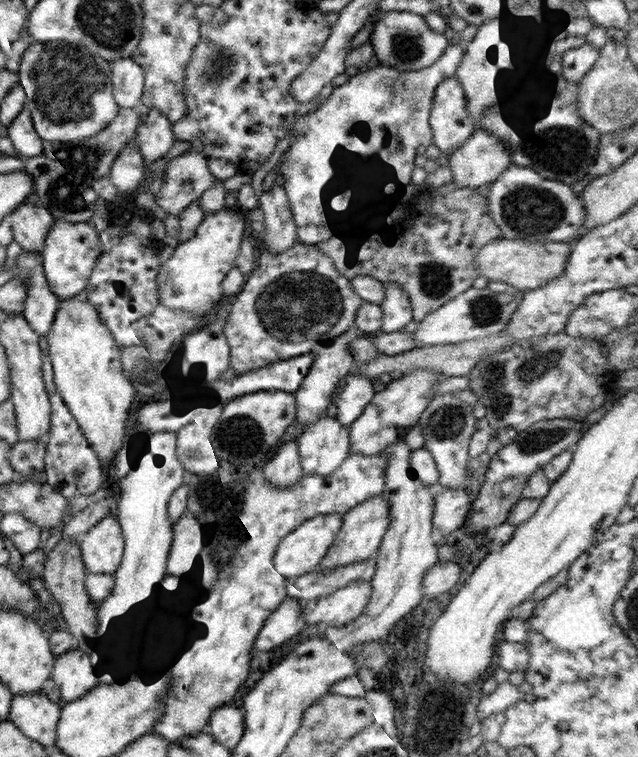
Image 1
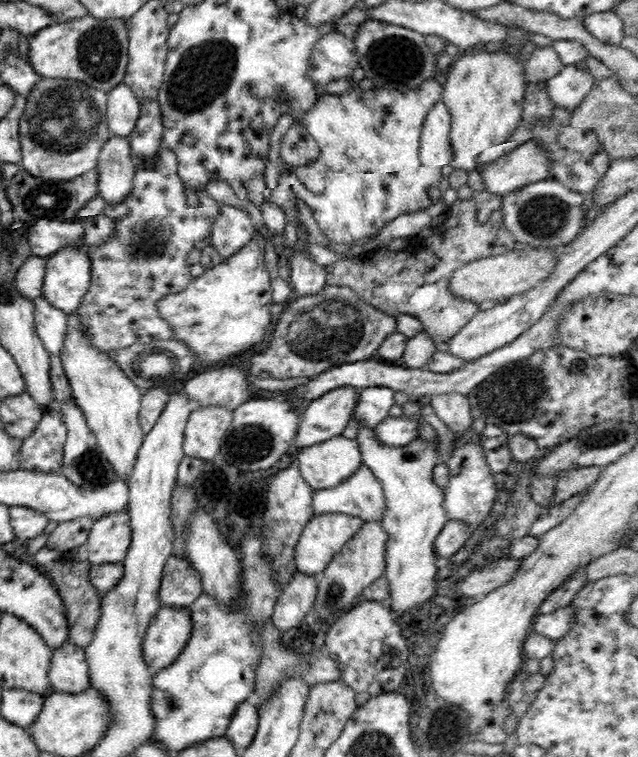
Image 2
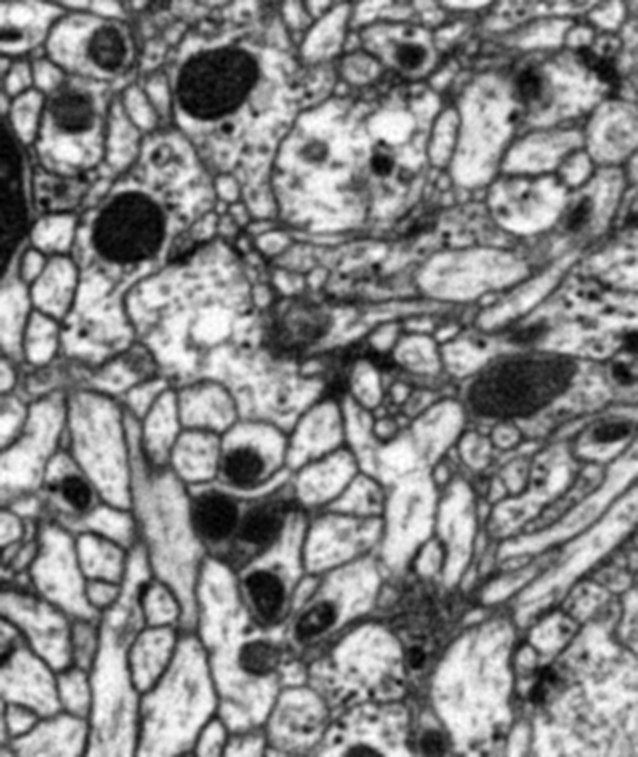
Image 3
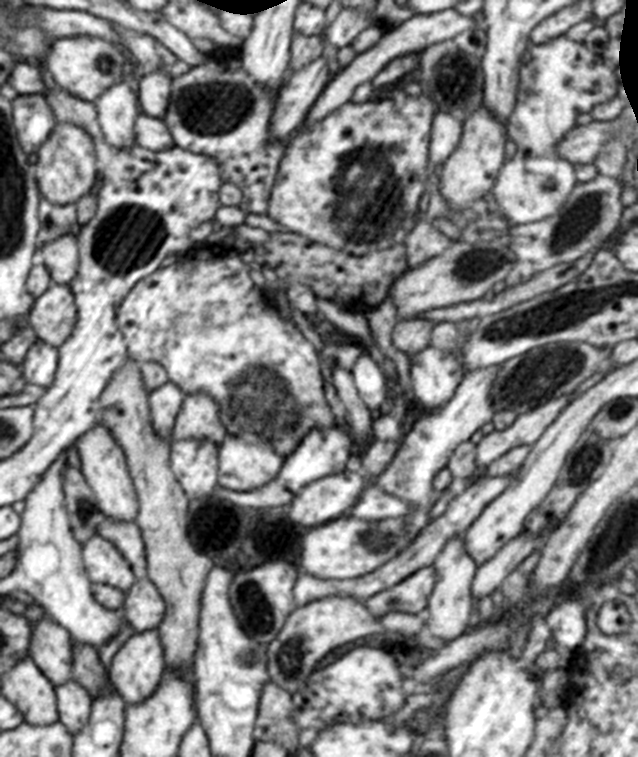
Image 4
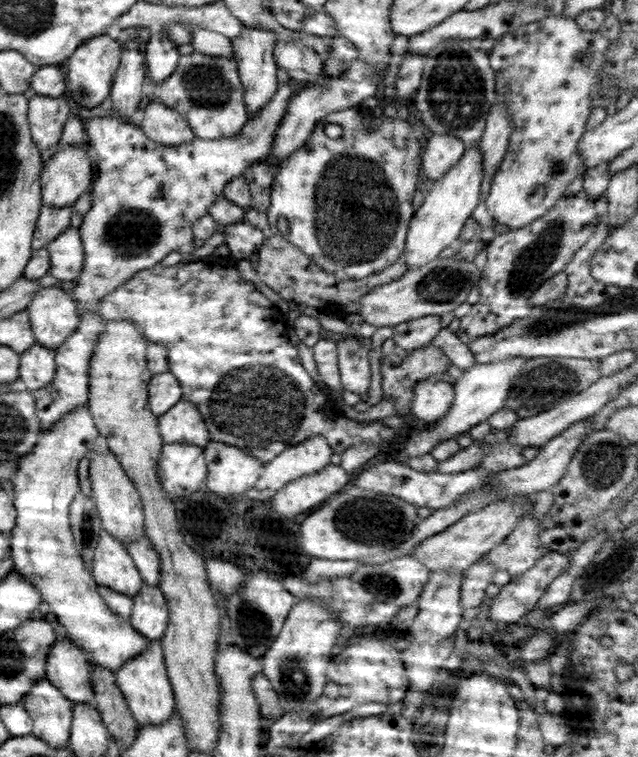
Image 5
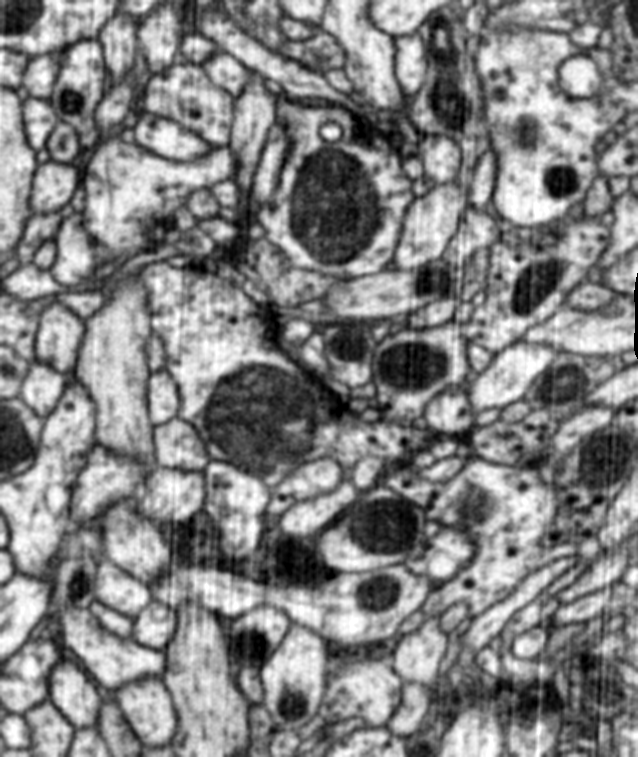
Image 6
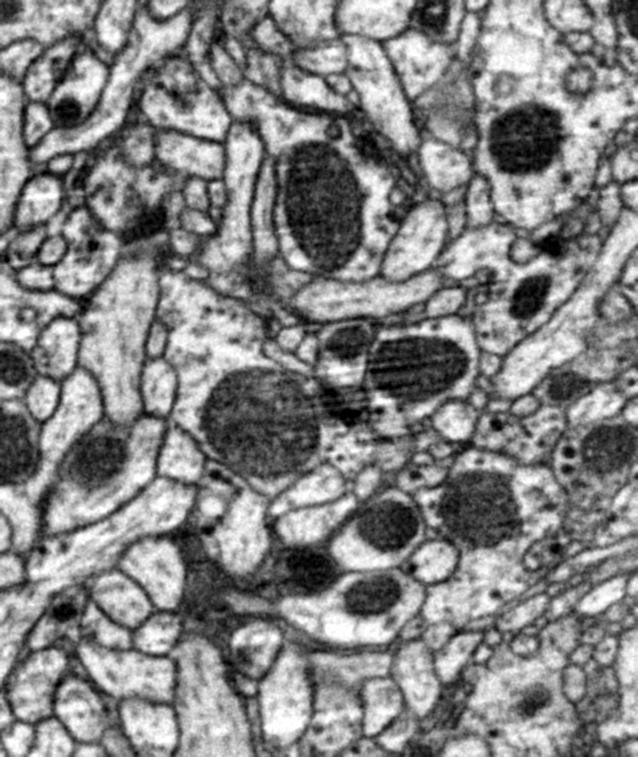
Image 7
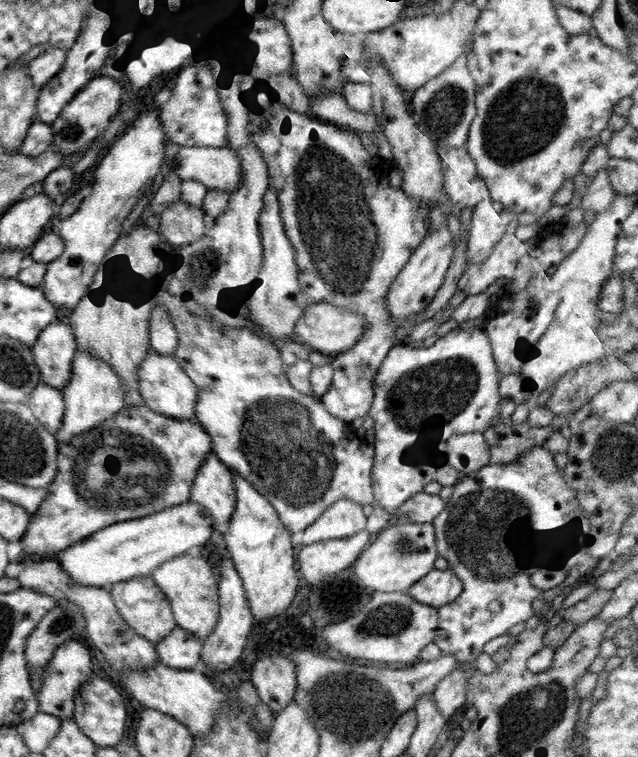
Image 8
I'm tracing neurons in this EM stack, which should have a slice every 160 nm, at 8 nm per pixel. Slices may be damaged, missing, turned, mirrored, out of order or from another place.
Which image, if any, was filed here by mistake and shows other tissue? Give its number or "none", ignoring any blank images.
none

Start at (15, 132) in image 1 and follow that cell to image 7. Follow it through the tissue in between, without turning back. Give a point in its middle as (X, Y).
(37, 122)

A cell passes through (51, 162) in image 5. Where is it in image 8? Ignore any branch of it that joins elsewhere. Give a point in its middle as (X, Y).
(19, 228)

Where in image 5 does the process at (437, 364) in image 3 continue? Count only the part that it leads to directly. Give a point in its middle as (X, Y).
(432, 398)

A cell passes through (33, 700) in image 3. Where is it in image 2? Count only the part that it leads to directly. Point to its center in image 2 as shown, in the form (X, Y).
(13, 655)

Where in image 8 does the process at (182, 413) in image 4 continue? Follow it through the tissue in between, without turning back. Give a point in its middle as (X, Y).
(213, 490)

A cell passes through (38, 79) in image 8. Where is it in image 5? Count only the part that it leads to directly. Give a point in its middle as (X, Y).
(14, 73)

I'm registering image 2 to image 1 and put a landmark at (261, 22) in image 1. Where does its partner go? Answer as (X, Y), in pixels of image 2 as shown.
(244, 24)

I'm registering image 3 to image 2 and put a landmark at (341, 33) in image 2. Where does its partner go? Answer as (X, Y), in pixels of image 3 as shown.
(360, 37)

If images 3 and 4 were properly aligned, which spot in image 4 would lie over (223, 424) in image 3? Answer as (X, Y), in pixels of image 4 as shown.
(223, 419)

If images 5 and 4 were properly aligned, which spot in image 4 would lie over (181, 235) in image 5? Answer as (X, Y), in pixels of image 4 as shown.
(172, 237)

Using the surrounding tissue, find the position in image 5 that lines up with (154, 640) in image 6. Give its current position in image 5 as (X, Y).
(154, 635)

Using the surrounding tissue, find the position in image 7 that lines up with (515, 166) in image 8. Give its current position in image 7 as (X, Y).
(519, 183)

